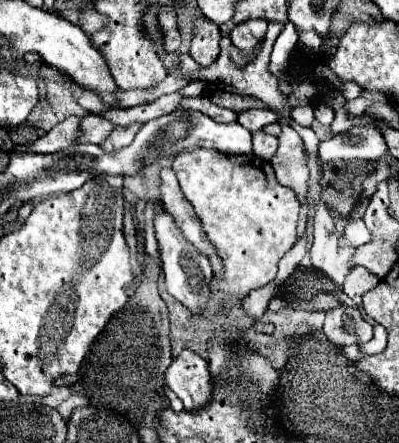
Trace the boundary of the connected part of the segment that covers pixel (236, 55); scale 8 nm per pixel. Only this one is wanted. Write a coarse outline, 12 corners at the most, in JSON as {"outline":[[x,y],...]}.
{"outline":[[262,41],[256,45],[252,55],[232,45],[230,59],[238,67],[246,67],[256,59]]}

